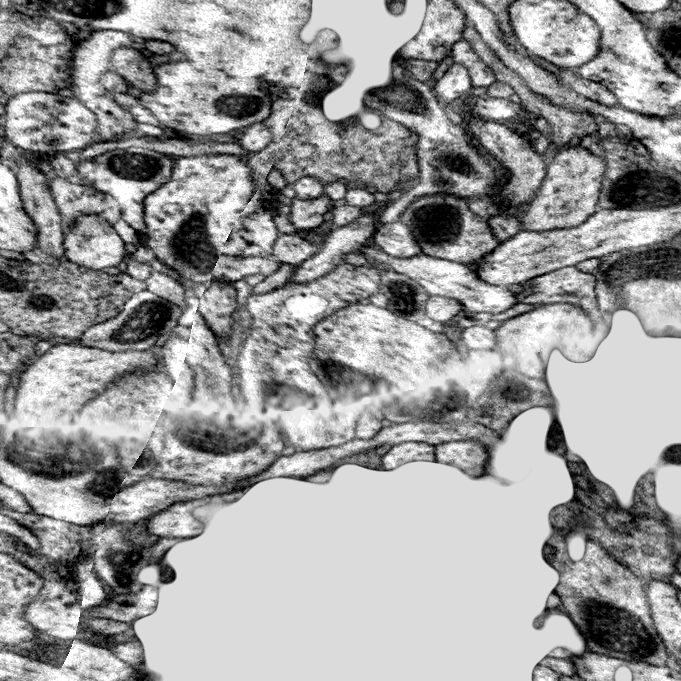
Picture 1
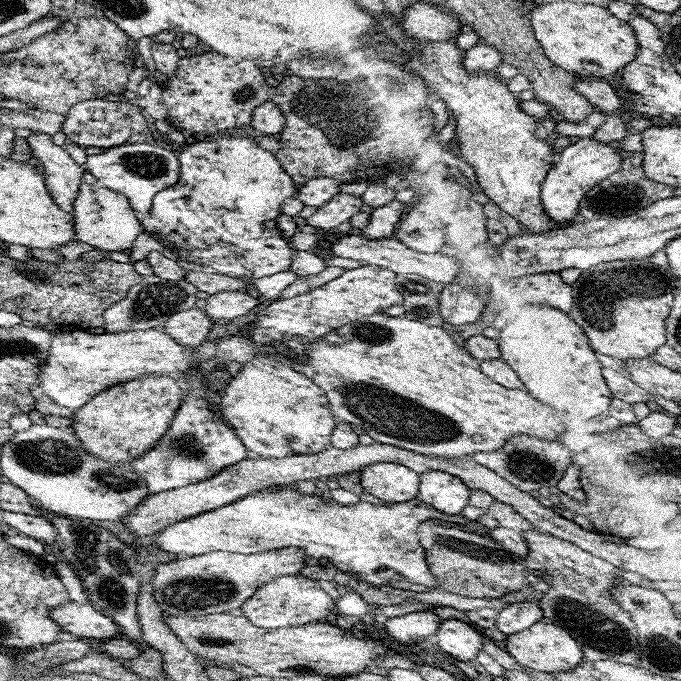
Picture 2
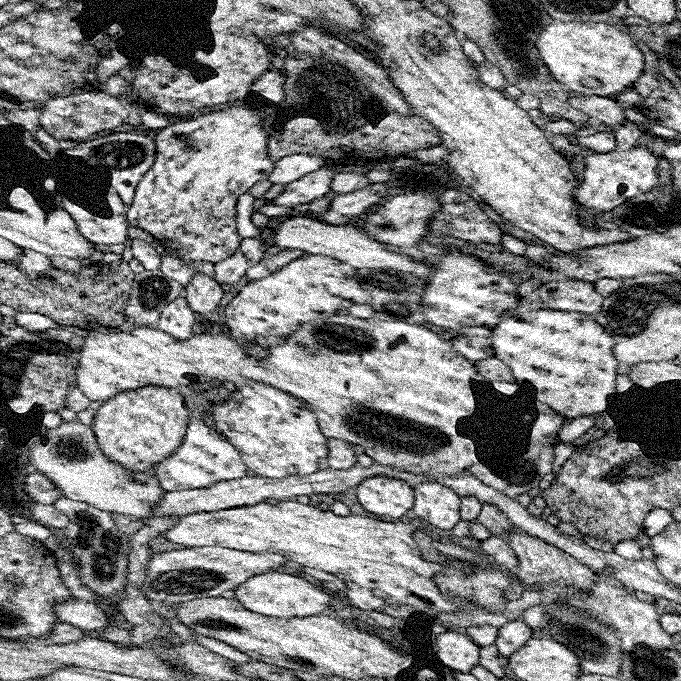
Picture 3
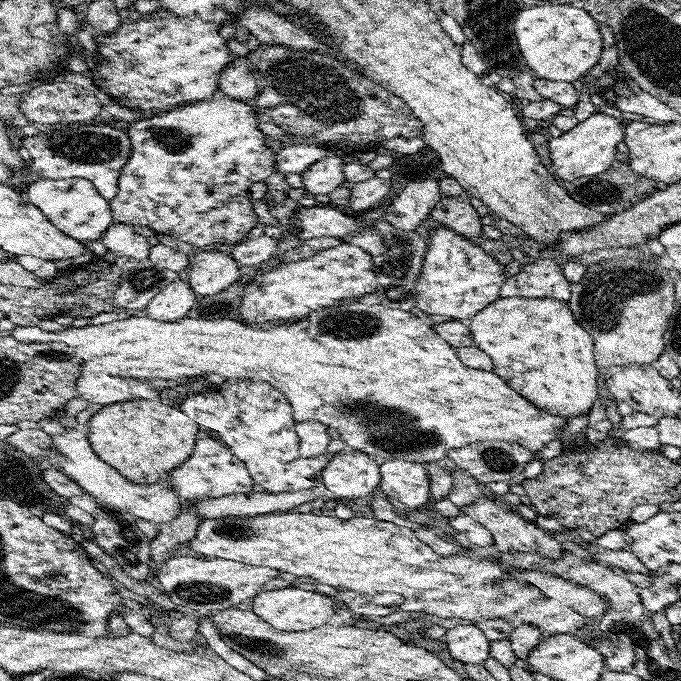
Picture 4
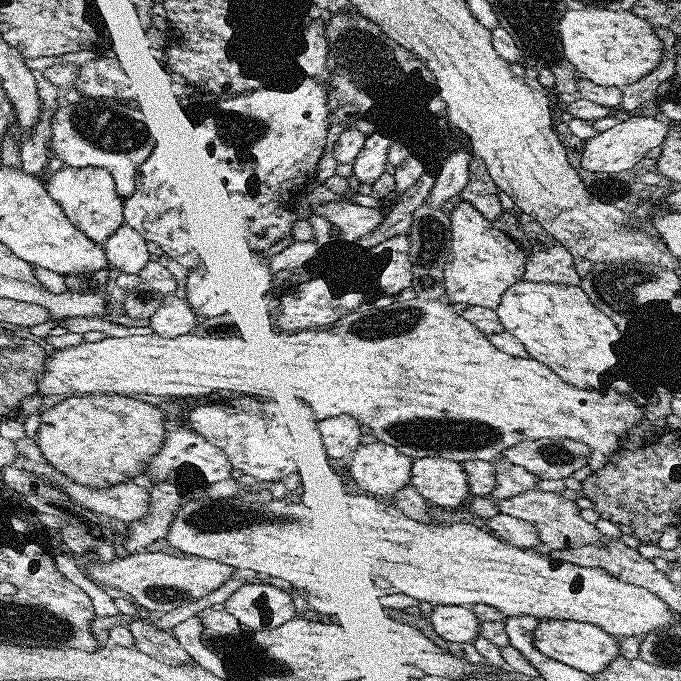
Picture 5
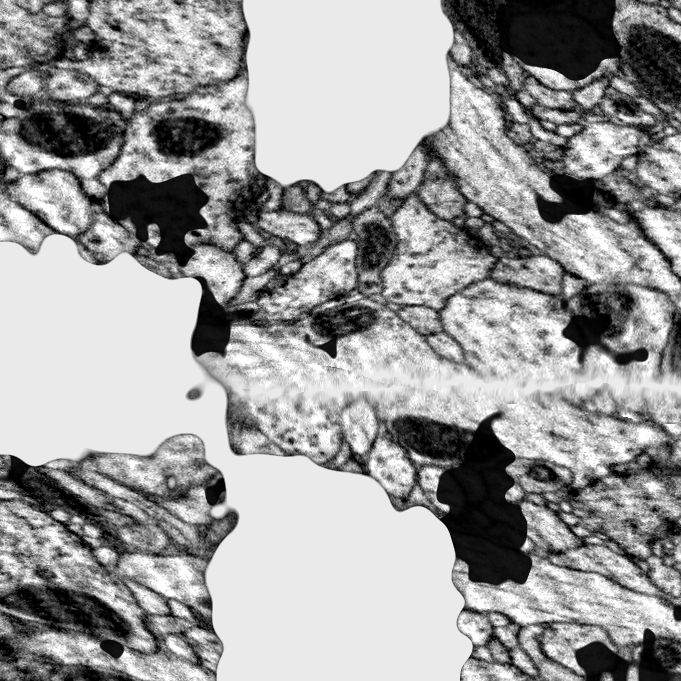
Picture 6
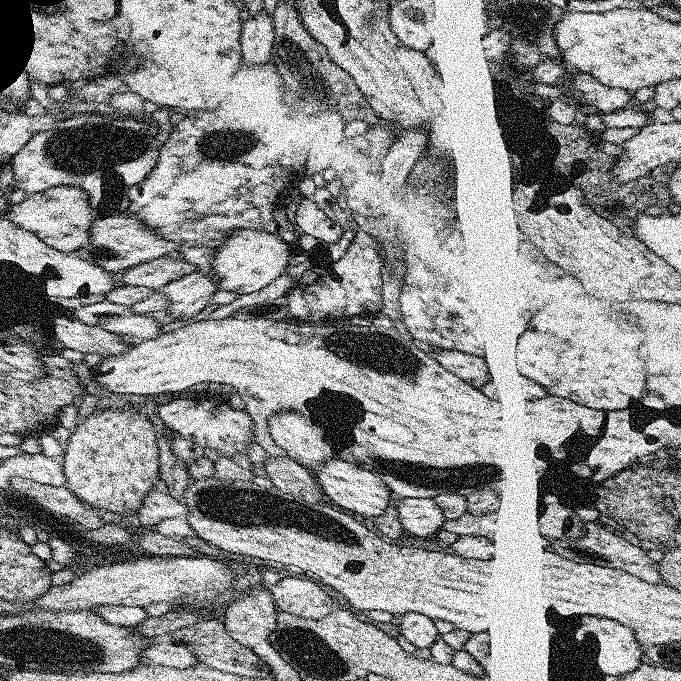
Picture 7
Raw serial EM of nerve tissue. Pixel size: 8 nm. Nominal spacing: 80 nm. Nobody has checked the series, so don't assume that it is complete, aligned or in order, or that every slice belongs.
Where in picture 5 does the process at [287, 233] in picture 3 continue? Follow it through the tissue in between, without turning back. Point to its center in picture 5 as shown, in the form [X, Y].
[356, 221]

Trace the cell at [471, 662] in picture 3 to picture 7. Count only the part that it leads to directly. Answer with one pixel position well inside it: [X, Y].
[419, 629]

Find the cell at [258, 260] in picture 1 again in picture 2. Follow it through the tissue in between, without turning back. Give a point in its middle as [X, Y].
[210, 283]

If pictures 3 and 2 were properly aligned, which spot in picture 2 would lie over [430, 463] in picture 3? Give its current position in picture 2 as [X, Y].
[437, 450]

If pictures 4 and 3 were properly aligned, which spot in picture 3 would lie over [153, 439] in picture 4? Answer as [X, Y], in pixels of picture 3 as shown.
[149, 433]

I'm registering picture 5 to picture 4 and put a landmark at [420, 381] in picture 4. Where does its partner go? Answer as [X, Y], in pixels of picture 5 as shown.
[458, 372]

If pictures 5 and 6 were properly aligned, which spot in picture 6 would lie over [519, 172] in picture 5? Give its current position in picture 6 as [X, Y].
[482, 177]

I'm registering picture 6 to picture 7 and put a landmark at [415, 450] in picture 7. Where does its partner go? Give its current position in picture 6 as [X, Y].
[424, 404]

